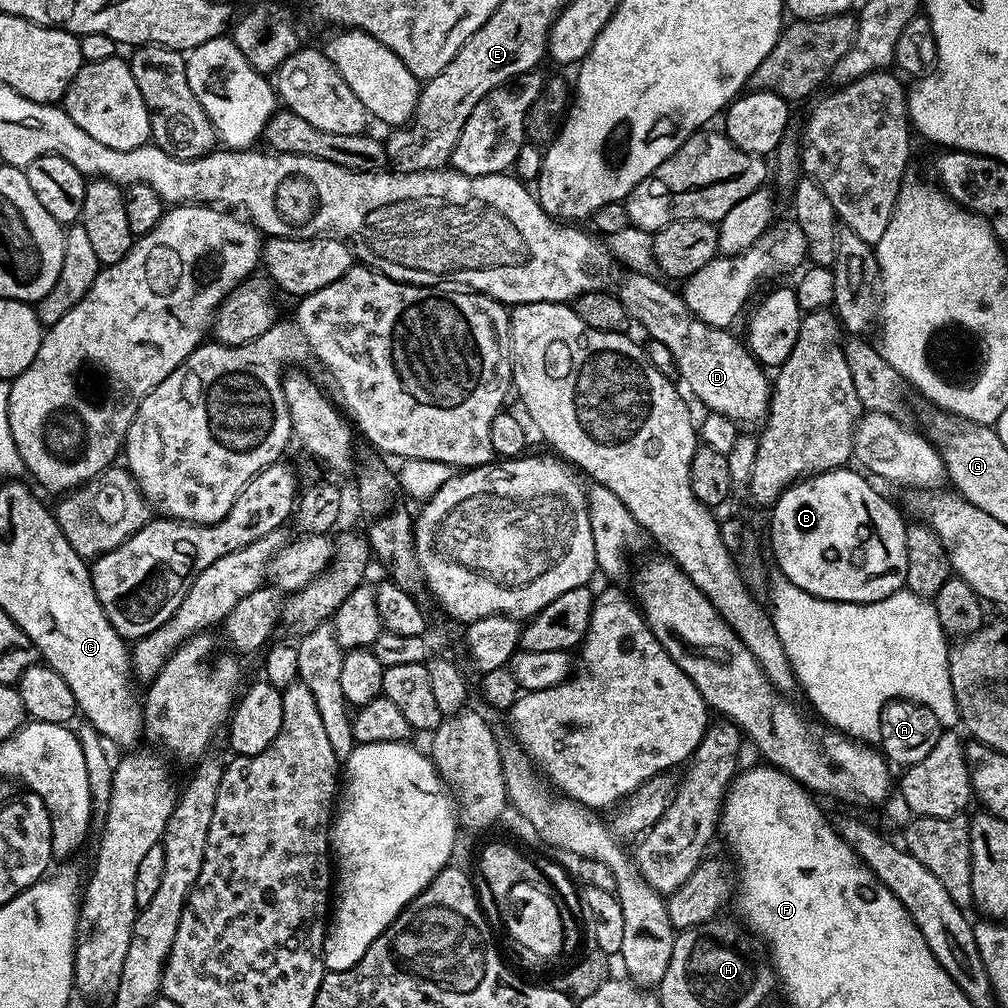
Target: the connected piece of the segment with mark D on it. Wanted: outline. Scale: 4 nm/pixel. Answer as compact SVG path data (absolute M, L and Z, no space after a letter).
M629 271L628 277L620 284L618 295L622 306L626 306L629 317L636 320L649 333L651 339L662 342L674 354L674 362L680 371L679 379L688 383L688 388L705 404L708 412L717 412L726 418L730 418L737 426L743 424L763 425L768 418L768 404L772 401L772 384L770 376L767 376L765 369L759 360L752 355L747 343L740 340L726 328L715 328L706 322L702 322L684 304L683 295L679 291L671 292L669 285L663 279L656 276L647 276L644 273Z

